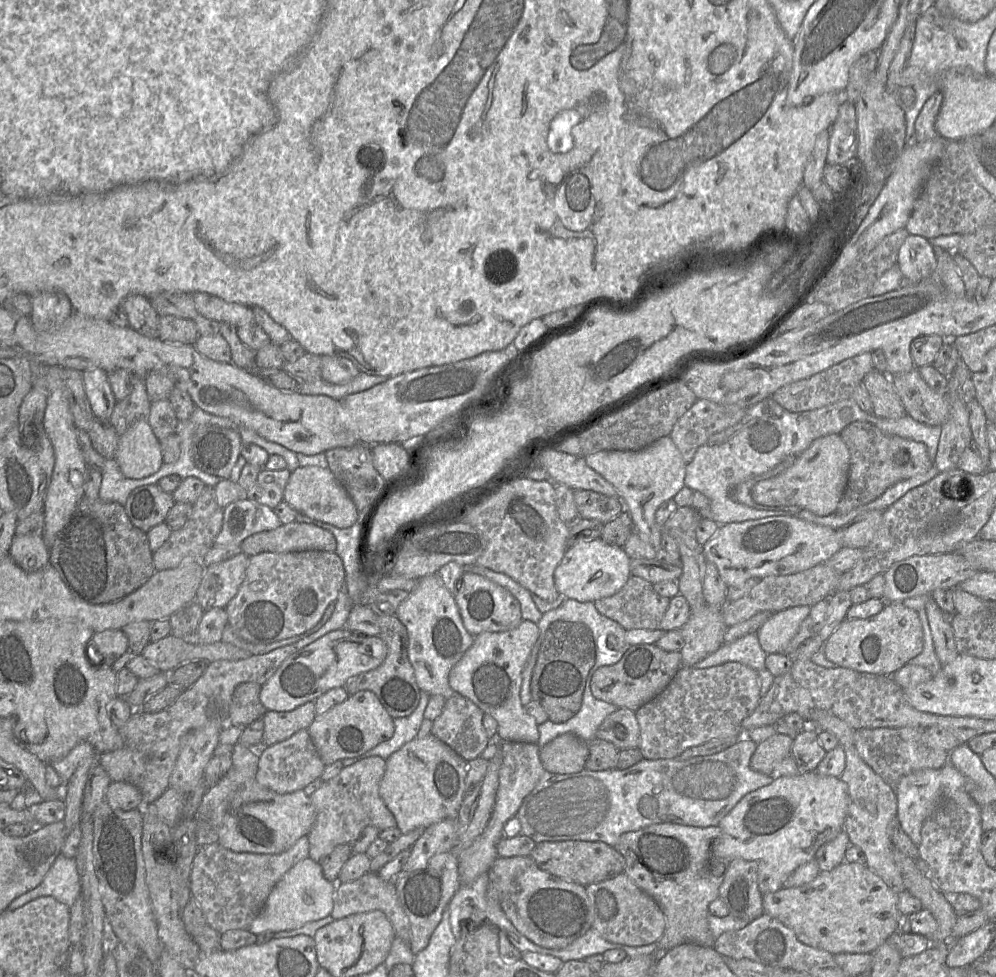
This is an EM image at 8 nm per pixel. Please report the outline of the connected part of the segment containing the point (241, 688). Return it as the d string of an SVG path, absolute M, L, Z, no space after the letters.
M244 682L236 687L230 704L228 724L246 727L255 720L262 720L267 710L259 698L261 688L255 682Z

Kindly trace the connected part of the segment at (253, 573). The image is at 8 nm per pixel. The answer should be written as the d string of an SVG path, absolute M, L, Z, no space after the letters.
M305 550L256 554L249 557L245 578L235 597L225 607L228 624L238 637L252 644L269 644L299 636L321 620L329 604L336 601L344 582L343 562L335 552Z

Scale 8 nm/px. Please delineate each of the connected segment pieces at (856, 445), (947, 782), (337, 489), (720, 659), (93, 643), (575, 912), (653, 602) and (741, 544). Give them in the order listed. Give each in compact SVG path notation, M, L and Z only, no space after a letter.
M855 421L840 436L849 450L850 463L846 489L835 510L838 515L876 500L897 482L924 474L933 466L925 444L885 434L869 422Z
M949 762L938 769L922 769L902 777L895 786L897 797L896 818L902 829L917 846L921 843L921 829L926 818L934 811L947 793L965 789L968 792L968 780Z
M300 466L292 471L284 490L283 501L298 513L337 528L348 528L358 520L354 502L329 468Z
M756 632L749 633L732 643L724 643L715 652L697 662L694 668L709 668L727 662L738 662L757 672L766 669L767 653L761 648Z
M104 630L93 635L87 645L86 658L91 666L97 667L99 662L111 667L127 647L128 638L122 630Z
M530 856L497 857L488 873L498 890L505 915L522 935L535 944L561 949L592 927L593 910L586 886L542 870Z
M630 575L625 585L615 594L594 601L598 612L619 623L625 630L659 628L668 606L670 598L659 595L653 589L653 584L641 577Z
M772 516L757 520L720 525L717 533L703 546L705 558L713 563L727 587L741 587L752 577L790 575L825 563L842 548L838 531L826 526L806 522L795 516Z

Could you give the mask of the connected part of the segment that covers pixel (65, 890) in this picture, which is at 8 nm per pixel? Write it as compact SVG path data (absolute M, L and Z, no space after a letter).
M59 854L43 881L36 888L14 899L8 906L8 911L20 908L43 896L51 896L70 908L81 895L81 889L81 879L75 859Z

